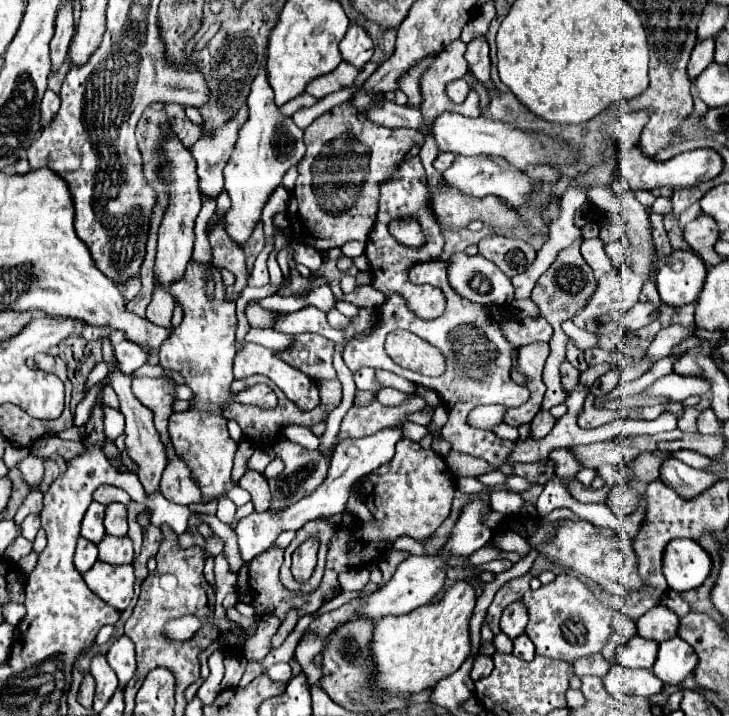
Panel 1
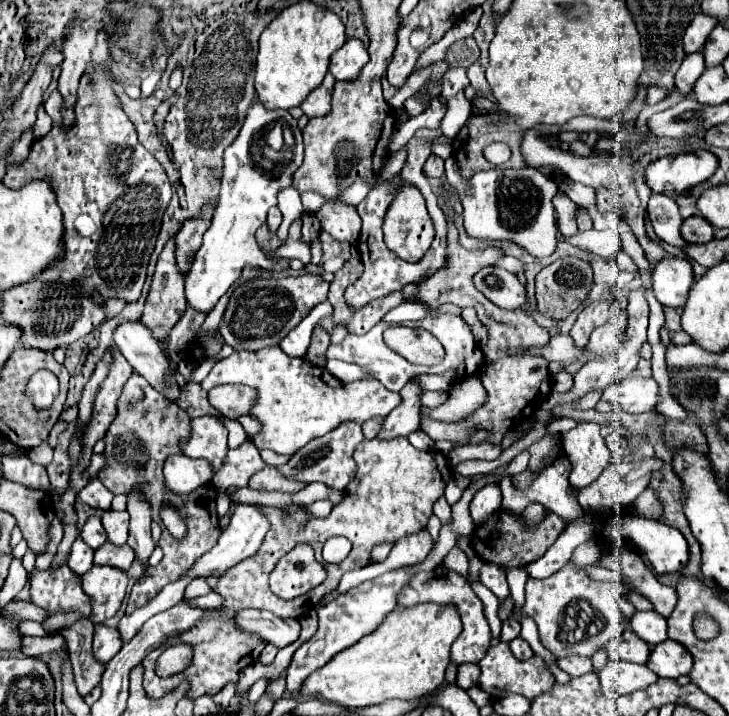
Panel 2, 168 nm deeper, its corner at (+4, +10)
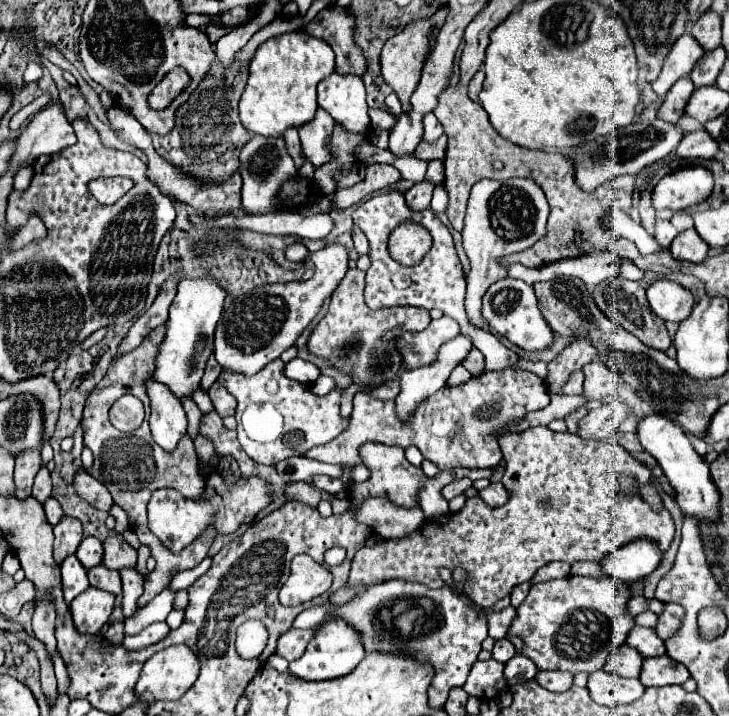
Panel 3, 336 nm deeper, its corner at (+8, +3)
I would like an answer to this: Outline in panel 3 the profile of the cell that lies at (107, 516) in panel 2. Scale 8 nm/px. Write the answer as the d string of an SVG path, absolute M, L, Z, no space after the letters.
M120 534L110 536L104 542L104 566L110 570L118 570L120 568L134 568L138 562L138 554L134 548L130 548Z

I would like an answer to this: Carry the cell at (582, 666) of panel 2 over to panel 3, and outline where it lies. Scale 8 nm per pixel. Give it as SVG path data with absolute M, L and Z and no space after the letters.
M552 670L552 672L538 672L536 674L536 682L550 690L550 692L566 692L572 688L572 682L574 682L574 676L568 674L568 672L558 672L558 670Z

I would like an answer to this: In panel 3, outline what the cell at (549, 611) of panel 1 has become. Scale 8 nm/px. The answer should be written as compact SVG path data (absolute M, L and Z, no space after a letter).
M566 576L562 580L534 584L528 598L518 606L518 616L512 622L510 634L516 634L524 640L520 654L528 656L538 670L592 674L604 668L606 658L620 644L624 644L634 626L634 618L626 608L628 600L628 584L618 582L612 576Z

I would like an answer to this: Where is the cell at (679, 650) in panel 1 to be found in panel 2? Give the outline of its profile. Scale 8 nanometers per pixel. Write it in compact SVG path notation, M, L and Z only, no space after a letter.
M666 639L660 645L652 647L652 651L654 653L650 653L646 665L658 677L678 679L680 675L688 675L690 673L690 669L692 669L692 655L678 641Z

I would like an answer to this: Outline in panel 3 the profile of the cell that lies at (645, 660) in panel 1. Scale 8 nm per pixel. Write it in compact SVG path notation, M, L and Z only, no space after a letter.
M622 644L620 648L614 650L612 656L608 656L604 670L610 674L616 674L616 676L622 676L622 678L638 678L642 660L644 658L640 656L640 652Z

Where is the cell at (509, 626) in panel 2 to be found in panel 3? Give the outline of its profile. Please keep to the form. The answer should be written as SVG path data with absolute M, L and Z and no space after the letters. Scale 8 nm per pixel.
M506 638L496 640L494 650L492 650L492 658L494 658L496 662L506 664L506 662L508 662L508 660L510 660L514 654L516 654L516 648L514 648L514 644L512 644L510 640L506 640Z

